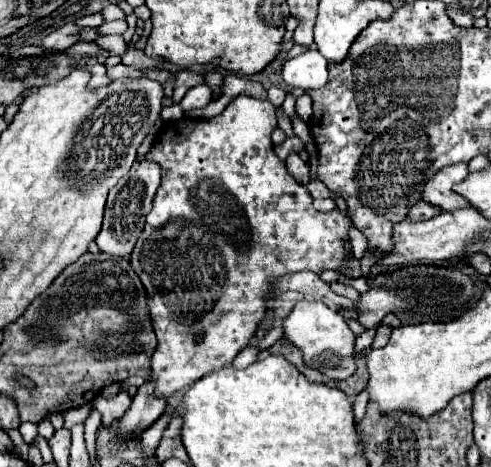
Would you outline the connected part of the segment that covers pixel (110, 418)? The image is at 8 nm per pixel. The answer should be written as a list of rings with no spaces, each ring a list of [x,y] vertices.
[[[118,392],[116,396],[112,398],[104,398],[104,396],[96,396],[94,398],[94,408],[102,412],[102,424],[108,426],[112,424],[114,420],[118,420],[132,404],[132,398],[128,392]]]

